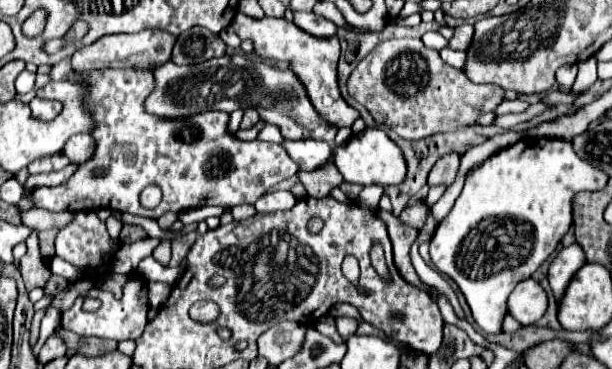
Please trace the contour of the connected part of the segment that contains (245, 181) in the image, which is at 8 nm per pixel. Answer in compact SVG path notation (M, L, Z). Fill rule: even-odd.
M71 71L67 81L87 87L87 101L83 105L87 105L97 123L91 131L97 143L95 157L77 165L77 171L61 185L33 189L33 207L73 213L79 213L79 209L97 211L99 207L109 207L119 213L159 219L167 211L181 213L203 205L253 205L267 189L293 177L299 167L313 171L331 161L331 145L325 141L303 139L303 143L285 143L291 157L275 143L239 141L233 133L227 133L229 113L207 111L189 117L187 123L183 123L183 117L179 121L155 117L143 109L145 97L155 87L151 71ZM97 167L109 167L109 183L95 183L93 169ZM151 183L163 191L163 201L153 211L139 205L139 193Z

